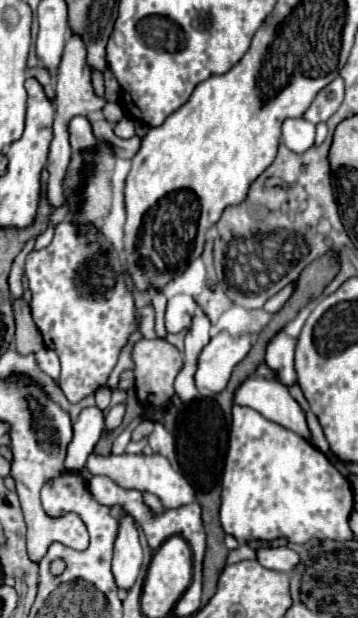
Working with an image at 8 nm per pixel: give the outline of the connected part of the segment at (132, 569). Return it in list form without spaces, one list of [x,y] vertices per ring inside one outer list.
[[[127,514],[119,524],[119,536],[115,540],[113,550],[113,576],[119,588],[131,590],[143,562],[143,548],[139,542],[139,534],[133,526],[133,518]]]

